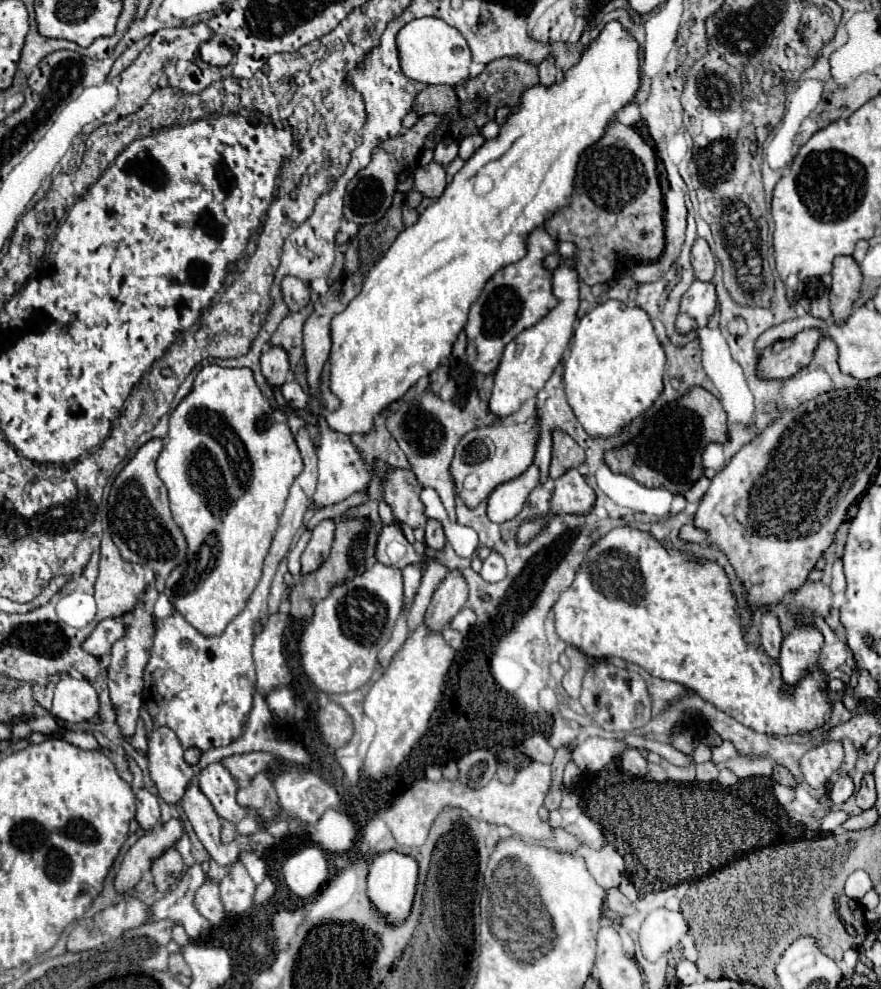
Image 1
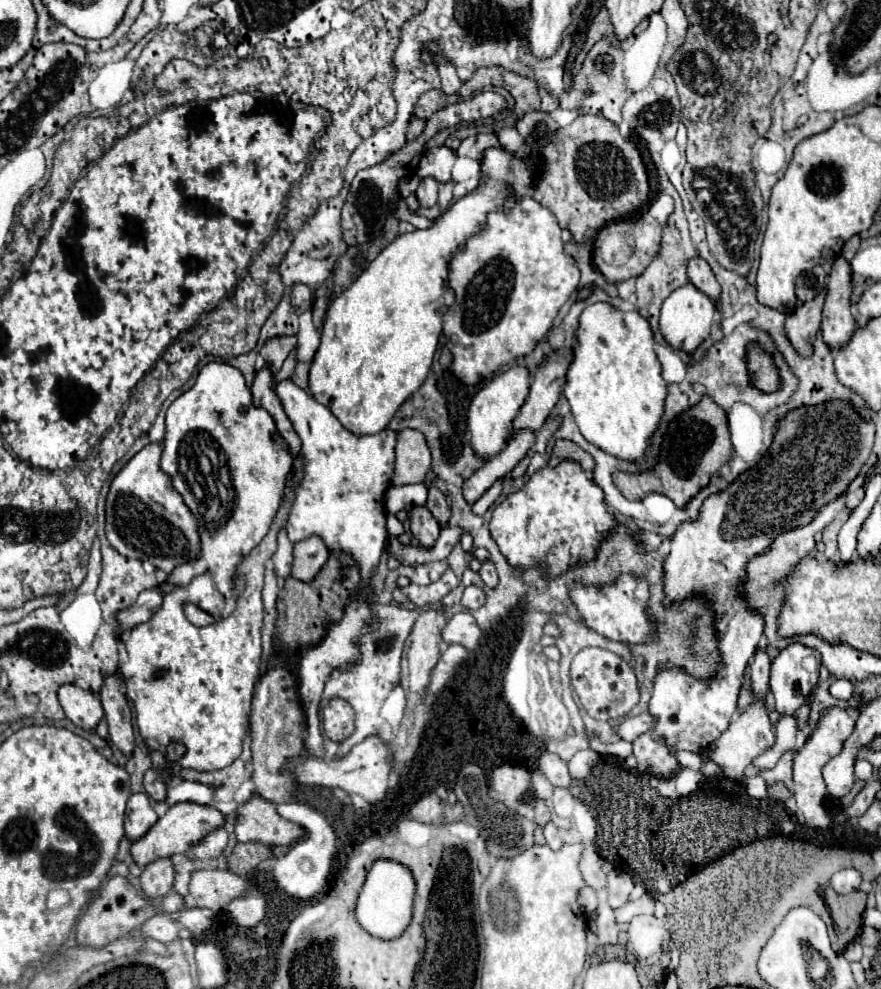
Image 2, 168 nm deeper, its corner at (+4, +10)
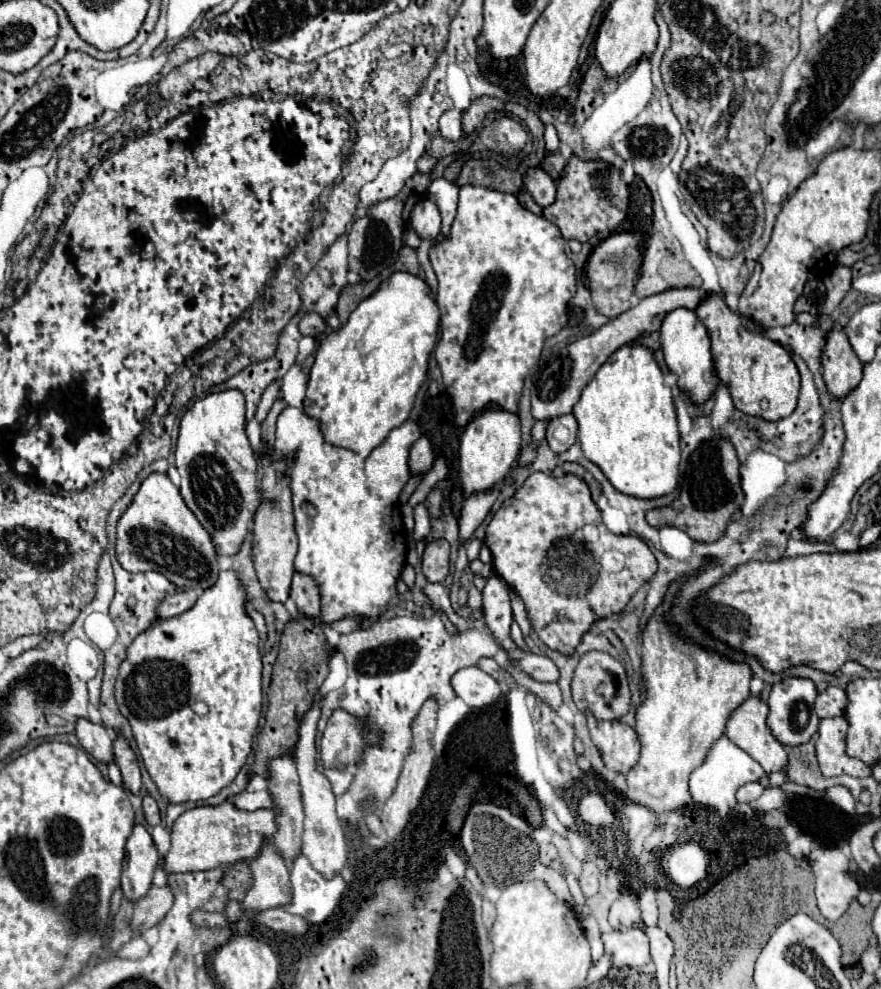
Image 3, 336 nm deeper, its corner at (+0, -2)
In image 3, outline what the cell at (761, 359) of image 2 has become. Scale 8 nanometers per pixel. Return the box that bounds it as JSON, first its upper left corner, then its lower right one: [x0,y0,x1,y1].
[698,294,800,422]

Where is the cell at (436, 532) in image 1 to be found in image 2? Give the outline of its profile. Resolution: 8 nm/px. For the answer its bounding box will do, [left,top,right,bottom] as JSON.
[426,486,448,528]

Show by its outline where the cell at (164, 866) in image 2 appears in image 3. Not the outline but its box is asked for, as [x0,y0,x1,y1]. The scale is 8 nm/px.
[130,886,172,932]

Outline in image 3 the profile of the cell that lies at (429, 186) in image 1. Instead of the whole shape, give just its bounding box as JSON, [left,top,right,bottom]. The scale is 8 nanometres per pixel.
[410,198,440,242]

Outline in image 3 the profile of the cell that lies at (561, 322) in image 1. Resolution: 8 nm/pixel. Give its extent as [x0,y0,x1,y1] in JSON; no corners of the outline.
[460,410,520,498]

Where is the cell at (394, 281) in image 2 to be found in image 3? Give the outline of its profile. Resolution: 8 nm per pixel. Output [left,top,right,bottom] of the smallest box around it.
[302,272,440,458]

